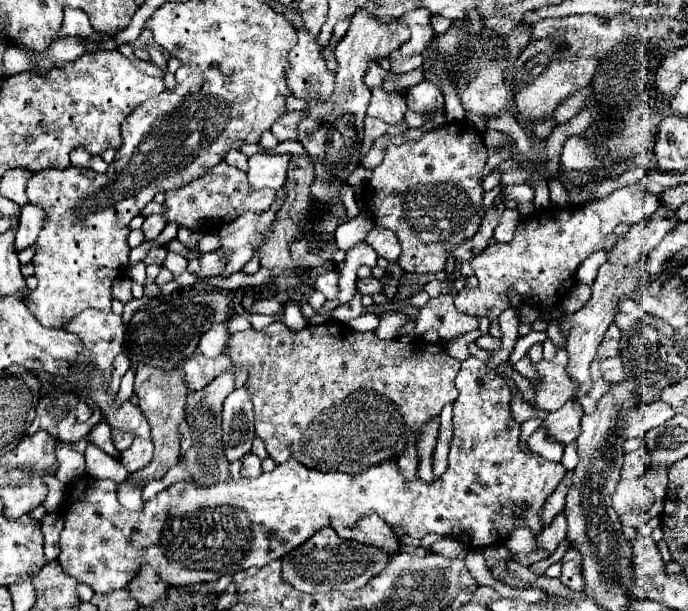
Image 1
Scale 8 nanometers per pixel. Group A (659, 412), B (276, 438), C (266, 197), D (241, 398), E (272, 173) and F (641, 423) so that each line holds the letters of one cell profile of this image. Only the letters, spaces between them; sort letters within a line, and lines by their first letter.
A F
B
C
D
E

